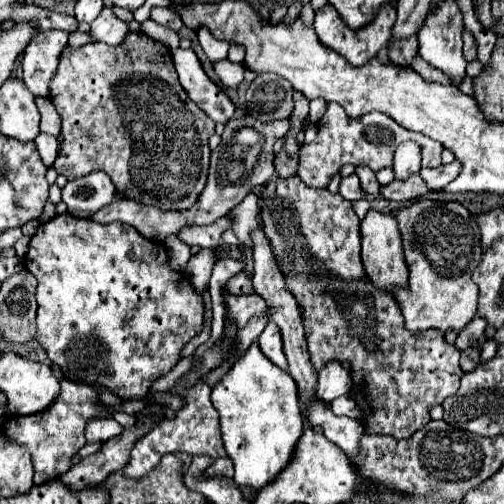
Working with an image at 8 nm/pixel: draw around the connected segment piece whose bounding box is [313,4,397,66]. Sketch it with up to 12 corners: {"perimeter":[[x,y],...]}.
{"perimeter":[[327,4],[315,12],[317,38],[363,66],[391,38],[395,6],[381,6],[361,30]]}

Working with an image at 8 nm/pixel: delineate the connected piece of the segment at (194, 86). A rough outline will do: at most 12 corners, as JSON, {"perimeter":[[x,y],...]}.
{"perimeter":[[173,50],[179,82],[213,120],[229,122],[233,102],[203,72],[193,50]]}

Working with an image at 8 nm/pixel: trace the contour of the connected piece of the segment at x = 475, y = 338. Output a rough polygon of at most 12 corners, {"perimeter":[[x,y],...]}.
{"perimeter":[[479,316],[461,330],[455,346],[465,350],[471,342],[479,342],[487,322]]}

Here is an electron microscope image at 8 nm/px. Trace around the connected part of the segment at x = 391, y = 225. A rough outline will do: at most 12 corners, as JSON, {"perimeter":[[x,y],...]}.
{"perimeter":[[393,216],[361,220],[361,260],[377,288],[405,286],[407,264]]}

